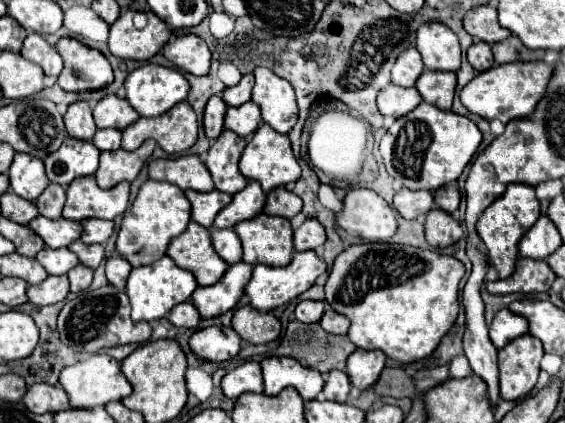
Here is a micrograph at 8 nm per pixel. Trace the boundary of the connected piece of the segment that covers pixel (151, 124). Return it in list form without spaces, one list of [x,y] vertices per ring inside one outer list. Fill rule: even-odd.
[[[186,101],[160,117],[140,117],[122,131],[122,149],[136,151],[146,139],[154,139],[166,153],[182,153],[196,143],[198,121]]]

